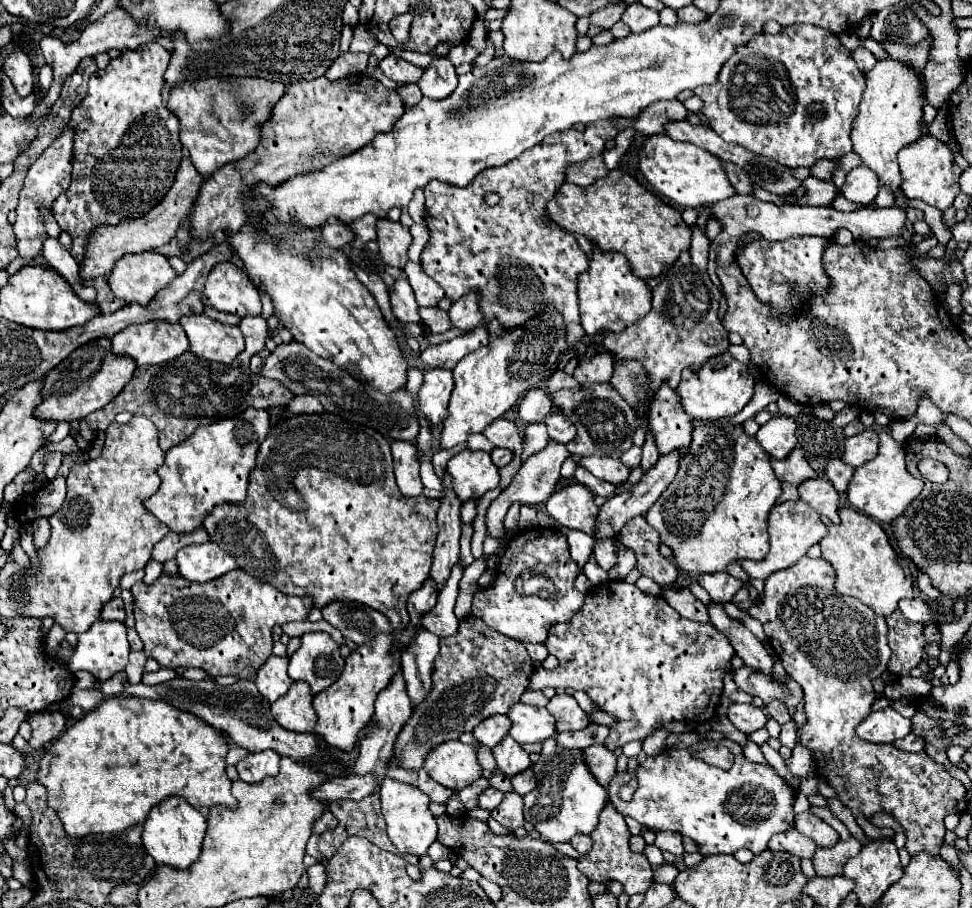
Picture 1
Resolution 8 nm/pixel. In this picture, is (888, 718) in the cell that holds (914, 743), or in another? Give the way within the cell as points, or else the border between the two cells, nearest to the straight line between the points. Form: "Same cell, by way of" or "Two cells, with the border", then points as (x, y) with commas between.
Two cells, with the border (892, 743), (894, 740), (904, 738), (904, 736), (907, 736), (912, 731)

